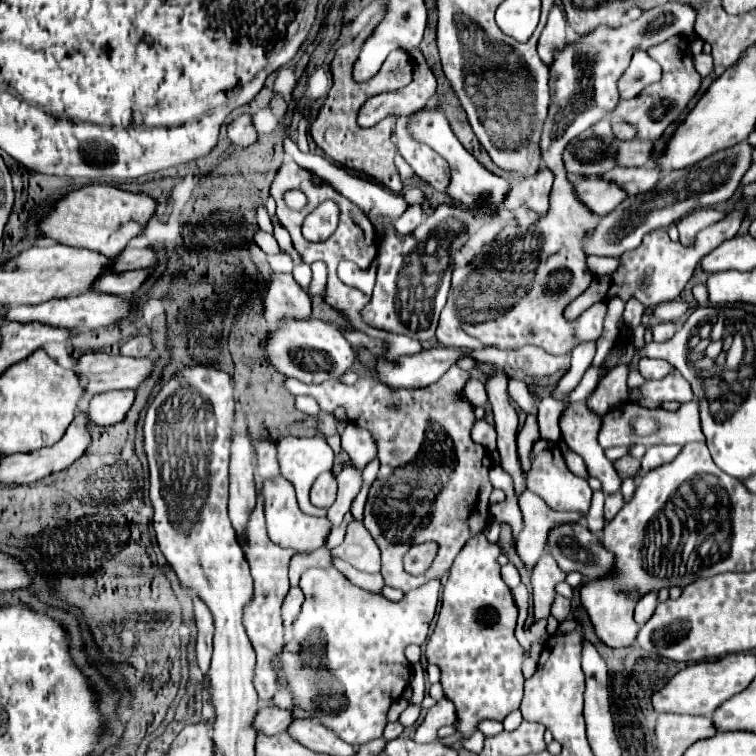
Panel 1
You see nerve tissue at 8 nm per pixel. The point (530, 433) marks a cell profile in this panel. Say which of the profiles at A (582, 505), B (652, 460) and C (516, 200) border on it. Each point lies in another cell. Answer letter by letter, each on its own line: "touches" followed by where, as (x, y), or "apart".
A: touches (530, 458)
B: apart
C: apart

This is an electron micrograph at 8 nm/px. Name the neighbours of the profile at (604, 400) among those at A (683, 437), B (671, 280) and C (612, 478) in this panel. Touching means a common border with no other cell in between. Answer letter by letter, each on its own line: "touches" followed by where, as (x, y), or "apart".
A: touches (615, 406)
B: apart
C: touches (593, 408)

